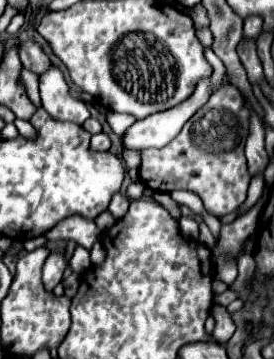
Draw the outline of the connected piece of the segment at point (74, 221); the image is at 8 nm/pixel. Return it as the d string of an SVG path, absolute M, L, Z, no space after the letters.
M73 215L71 219L65 219L65 221L57 223L51 231L45 233L45 237L49 241L59 241L59 239L75 241L77 245L83 245L85 249L91 249L91 245L99 239L99 229L93 221L83 219L79 215Z

